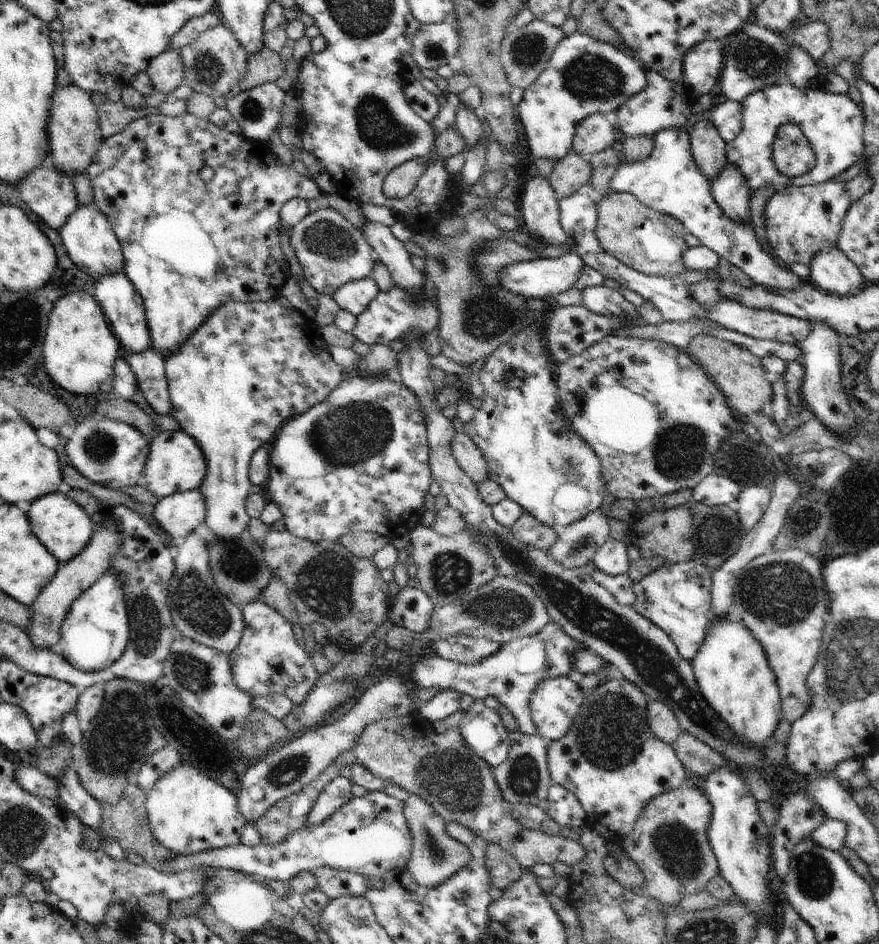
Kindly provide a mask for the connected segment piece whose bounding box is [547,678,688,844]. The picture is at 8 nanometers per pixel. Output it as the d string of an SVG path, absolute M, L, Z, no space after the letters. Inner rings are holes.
M609 678L607 681L597 686L592 693L589 694L588 692L588 694L586 693L585 695L585 701L569 727L569 732L563 738L560 738L558 741L553 741L552 744L550 744L550 748L547 751L547 768L549 769L549 775L552 778L553 783L555 785L561 785L565 790L572 792L580 802L580 805L584 808L585 814L587 815L585 826L588 826L590 830L595 830L599 835L605 838L607 842L622 844L626 839L626 836L628 836L634 829L642 808L645 808L646 804L649 804L650 800L653 800L656 796L679 788L684 778L686 778L688 771L677 758L674 746L668 745L659 737L655 737L651 731L649 721L647 720L647 707L650 698L640 690L640 688L637 688L630 682L630 680L627 680L626 678L620 678L620 680L618 680L618 678Z

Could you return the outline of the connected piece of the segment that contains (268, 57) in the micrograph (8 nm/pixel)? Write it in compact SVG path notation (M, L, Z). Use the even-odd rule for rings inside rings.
M268 47L260 50L258 54L248 57L248 74L237 87L234 87L228 97L234 97L241 92L260 86L261 84L274 83L285 70L285 61L277 52Z

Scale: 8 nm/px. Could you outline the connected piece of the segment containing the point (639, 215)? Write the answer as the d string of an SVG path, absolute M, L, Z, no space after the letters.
M611 192L597 204L597 237L602 248L629 266L644 274L674 278L685 271L682 256L688 250L684 225L674 216L654 210L630 192Z

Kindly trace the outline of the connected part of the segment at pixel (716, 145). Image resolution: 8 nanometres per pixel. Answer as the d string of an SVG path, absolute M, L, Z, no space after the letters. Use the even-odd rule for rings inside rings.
M706 117L699 119L689 136L694 162L712 184L728 164L726 143L718 134L716 126Z

